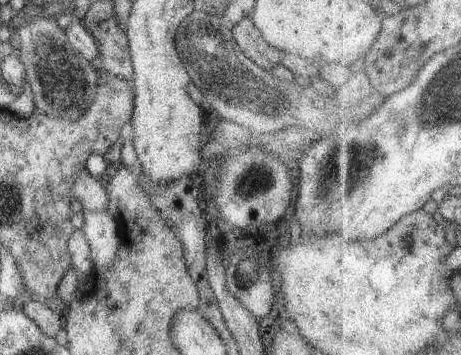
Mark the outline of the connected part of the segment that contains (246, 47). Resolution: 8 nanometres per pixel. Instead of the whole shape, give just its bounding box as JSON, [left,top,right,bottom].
[231,17,281,72]

